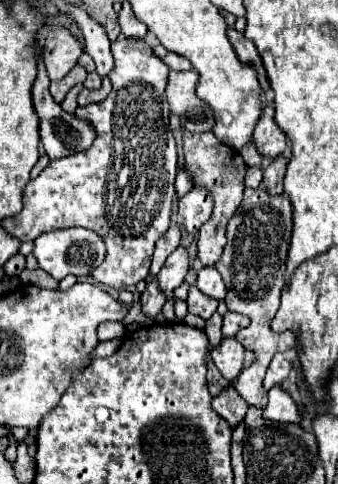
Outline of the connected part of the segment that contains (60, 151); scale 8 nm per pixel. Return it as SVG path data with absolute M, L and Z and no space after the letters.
M38 60L38 78L36 78L34 88L32 88L32 100L34 100L36 114L40 116L40 138L42 138L42 144L46 148L48 158L50 160L58 160L58 158L66 158L66 156L72 156L72 154L88 150L92 146L94 138L96 138L92 122L86 120L86 118L78 118L76 114L70 114L70 112L62 110L62 106L50 96L48 86L50 86L50 78L46 74L44 62Z

